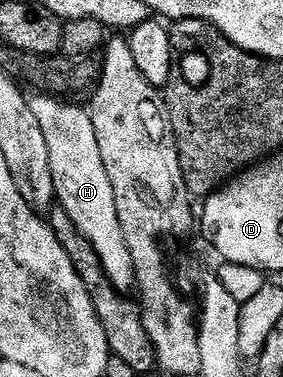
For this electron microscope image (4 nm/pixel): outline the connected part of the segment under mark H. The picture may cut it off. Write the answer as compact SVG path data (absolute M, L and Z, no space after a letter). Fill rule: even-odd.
M33 94L28 102L43 130L47 154L51 154L51 178L55 178L56 203L60 211L75 222L77 235L93 247L114 288L132 289L137 283L135 266L131 262L131 250L127 250L127 241L123 239L123 226L119 226L115 190L111 190L111 178L107 178L107 169L99 154L99 138L95 138L92 115L84 107L52 95Z

